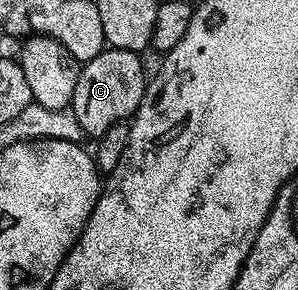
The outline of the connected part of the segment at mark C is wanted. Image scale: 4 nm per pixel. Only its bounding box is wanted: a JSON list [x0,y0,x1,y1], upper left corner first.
[70,47,146,137]

